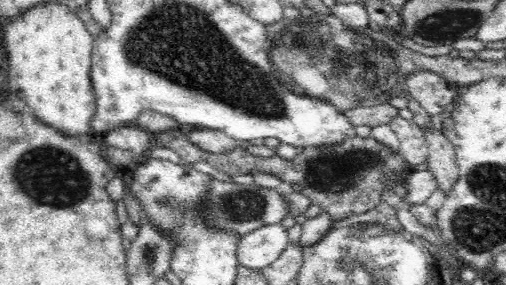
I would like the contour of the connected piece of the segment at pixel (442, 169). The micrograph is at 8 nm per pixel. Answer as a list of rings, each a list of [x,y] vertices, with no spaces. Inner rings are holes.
[[[432,127],[425,131],[428,144],[428,170],[444,193],[449,193],[459,178],[455,146],[447,139],[447,134]]]

